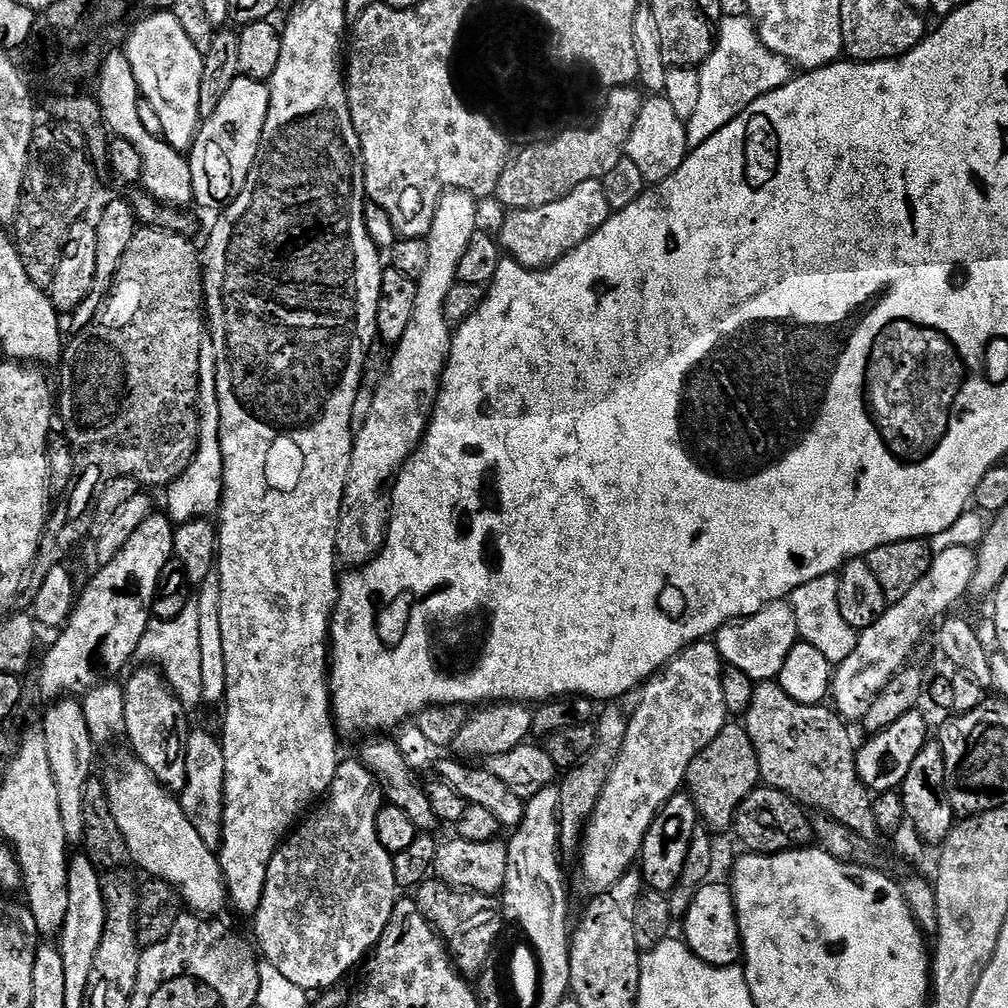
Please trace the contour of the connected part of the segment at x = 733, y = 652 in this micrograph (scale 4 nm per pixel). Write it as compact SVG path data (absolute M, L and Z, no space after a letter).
M791 603L767 604L758 614L743 622L724 625L714 637L714 643L725 665L742 670L753 682L772 682L779 677L786 654L798 642L796 612Z

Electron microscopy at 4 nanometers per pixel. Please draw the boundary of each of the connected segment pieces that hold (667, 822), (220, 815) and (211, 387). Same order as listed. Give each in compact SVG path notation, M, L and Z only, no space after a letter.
M687 794L671 796L644 829L644 841L638 857L638 871L643 883L651 891L671 893L672 887L682 878L682 866L686 866L686 854L690 854L690 842L698 827L698 813L692 797Z
M189 731L186 742L186 786L179 793L178 799L186 818L190 818L190 826L198 830L202 842L216 850L222 840L224 825L224 783L226 782L226 758L224 745L208 732Z
M212 370L200 373L200 445L189 460L186 470L173 484L167 485L168 509L166 515L173 525L188 524L192 520L212 518L220 511L224 489L224 463L220 445L220 403L216 397L216 374Z

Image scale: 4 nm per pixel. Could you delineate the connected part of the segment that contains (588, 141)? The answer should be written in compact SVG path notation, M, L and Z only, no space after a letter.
M635 87L617 88L608 97L606 106L600 113L596 124L592 127L580 127L572 131L563 132L558 136L545 139L545 144L532 144L520 157L513 159L509 163L507 170L502 174L502 178L498 182L494 196L505 204L505 209L517 212L518 210L530 210L538 206L550 206L550 202L558 202L566 194L570 194L578 186L582 186L582 182L590 182L591 180L603 181L606 174L610 174L610 170L614 170L614 166L618 166L620 160L625 159L626 149L628 147L628 139L634 130L634 122L640 113L640 107L645 102L643 95L636 93Z

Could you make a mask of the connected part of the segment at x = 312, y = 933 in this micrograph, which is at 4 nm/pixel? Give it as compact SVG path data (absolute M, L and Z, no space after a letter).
M348 758L341 759L339 766L334 774L334 782L328 788L326 799L319 806L313 807L296 825L294 831L285 839L284 843L276 849L274 858L270 858L270 866L266 870L266 886L262 890L262 902L258 906L254 923L256 923L256 940L258 952L267 963L274 966L274 970L278 970L278 974L283 974L285 978L294 982L294 986L304 989L309 994L315 994L319 988L321 990L332 990L337 987L335 985L363 958L376 947L376 943L382 938L382 934L386 930L386 926L392 917L392 911L398 899L398 889L396 887L396 879L394 878L394 870L389 866L390 854L382 846L382 842L378 842L378 814L384 807L386 801L384 799L384 791L380 788L380 784L374 778L374 774L368 767L360 763L359 759Z

